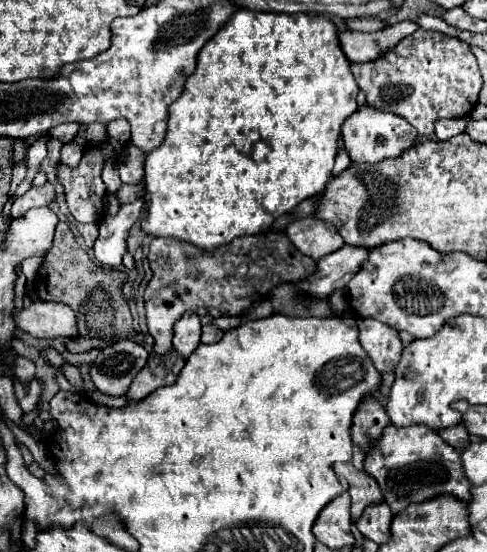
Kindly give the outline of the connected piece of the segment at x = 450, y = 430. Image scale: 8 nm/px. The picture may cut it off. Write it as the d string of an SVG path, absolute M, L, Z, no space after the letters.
M453 425L453 427L447 427L447 429L441 429L439 435L455 449L465 449L469 445L469 433L463 425Z

